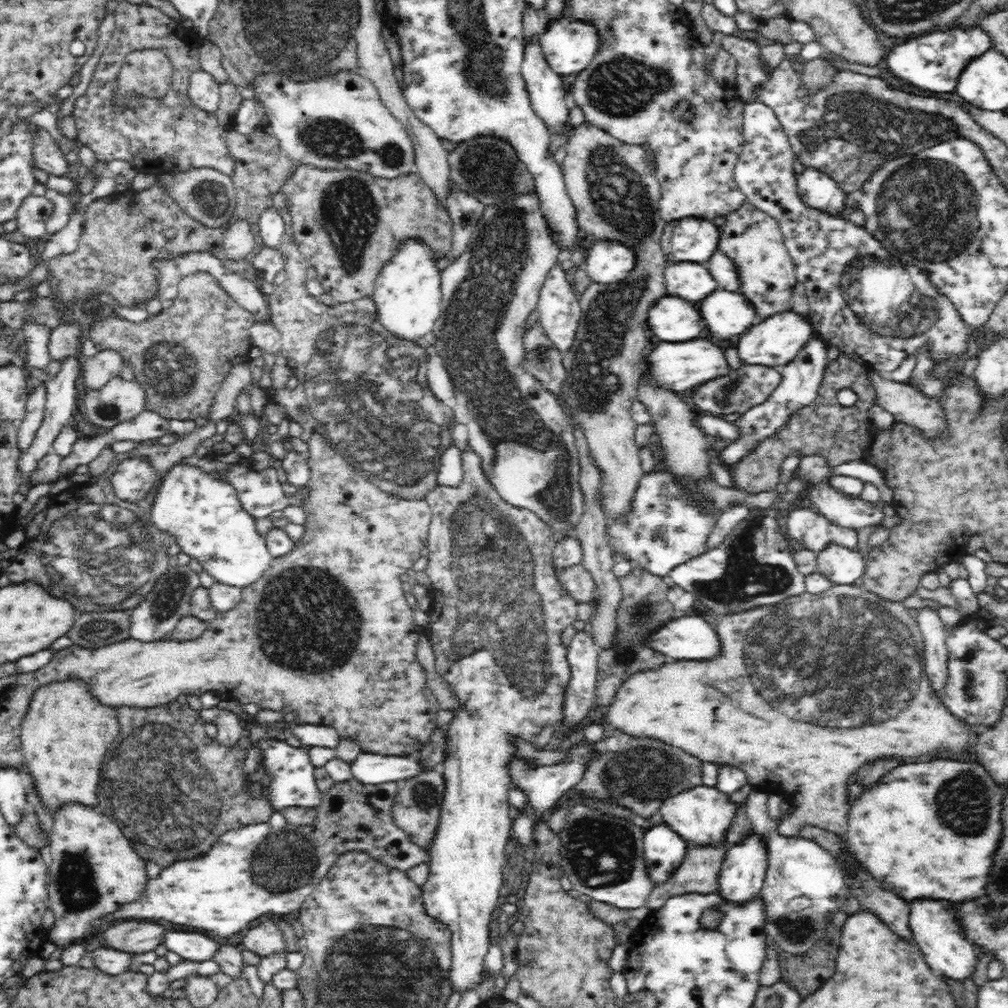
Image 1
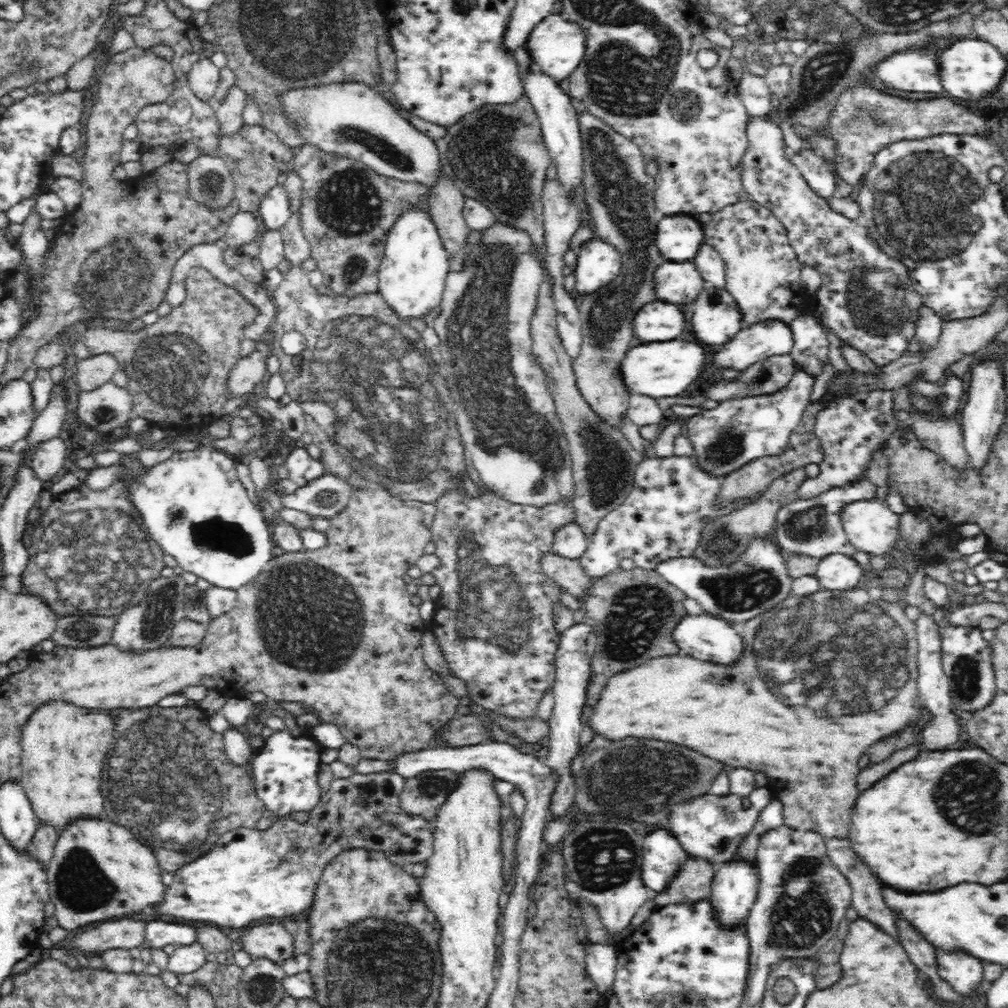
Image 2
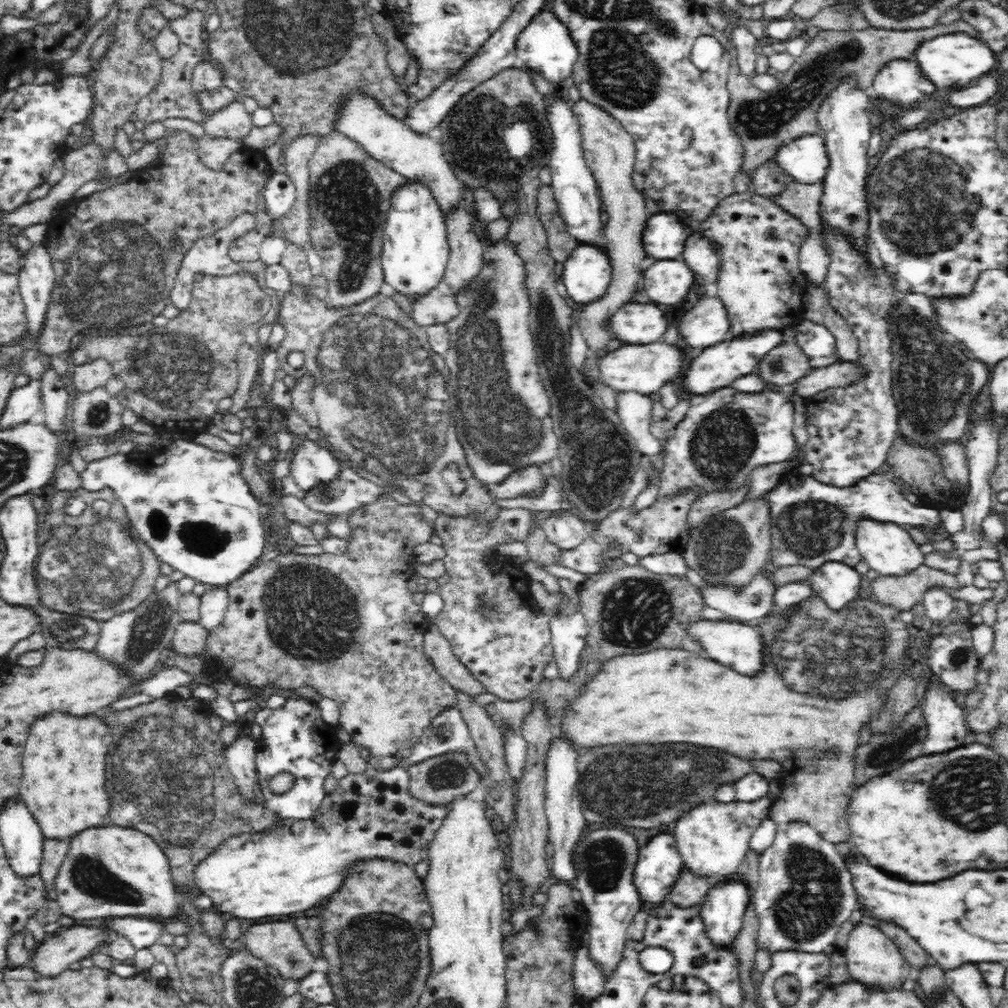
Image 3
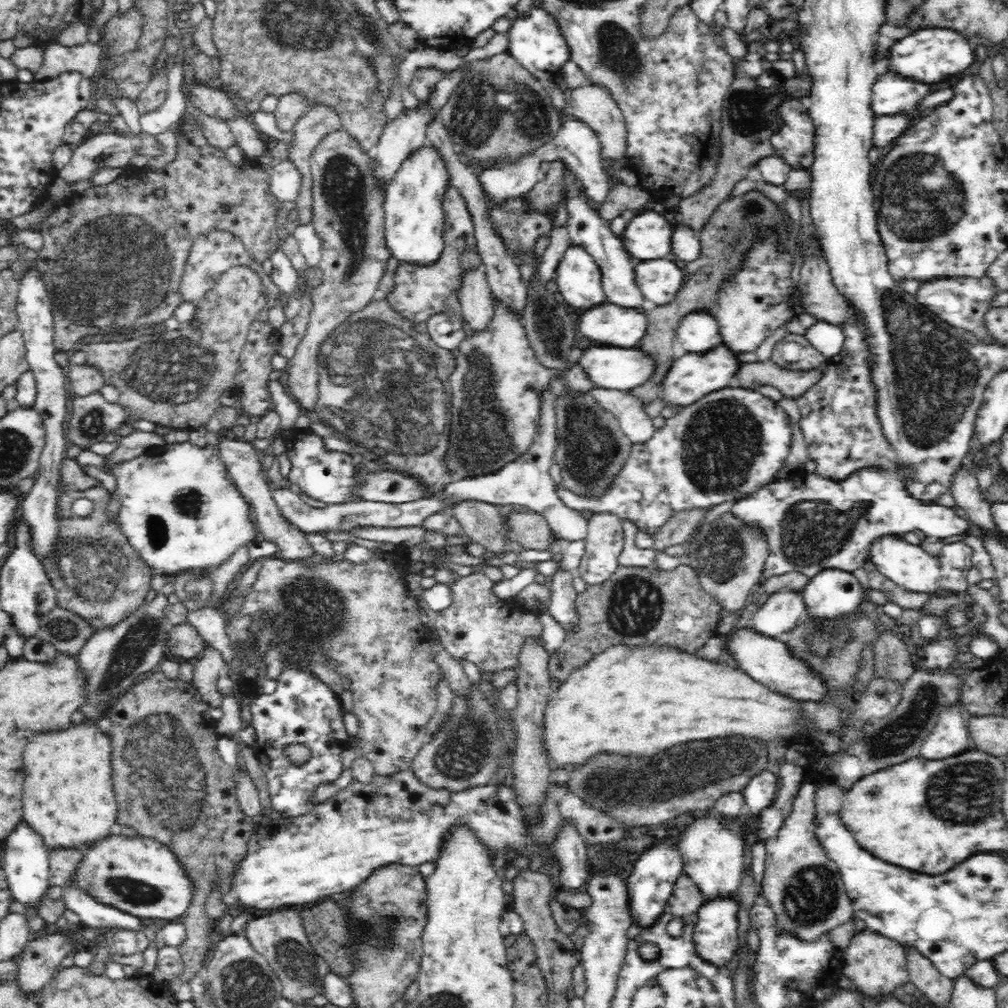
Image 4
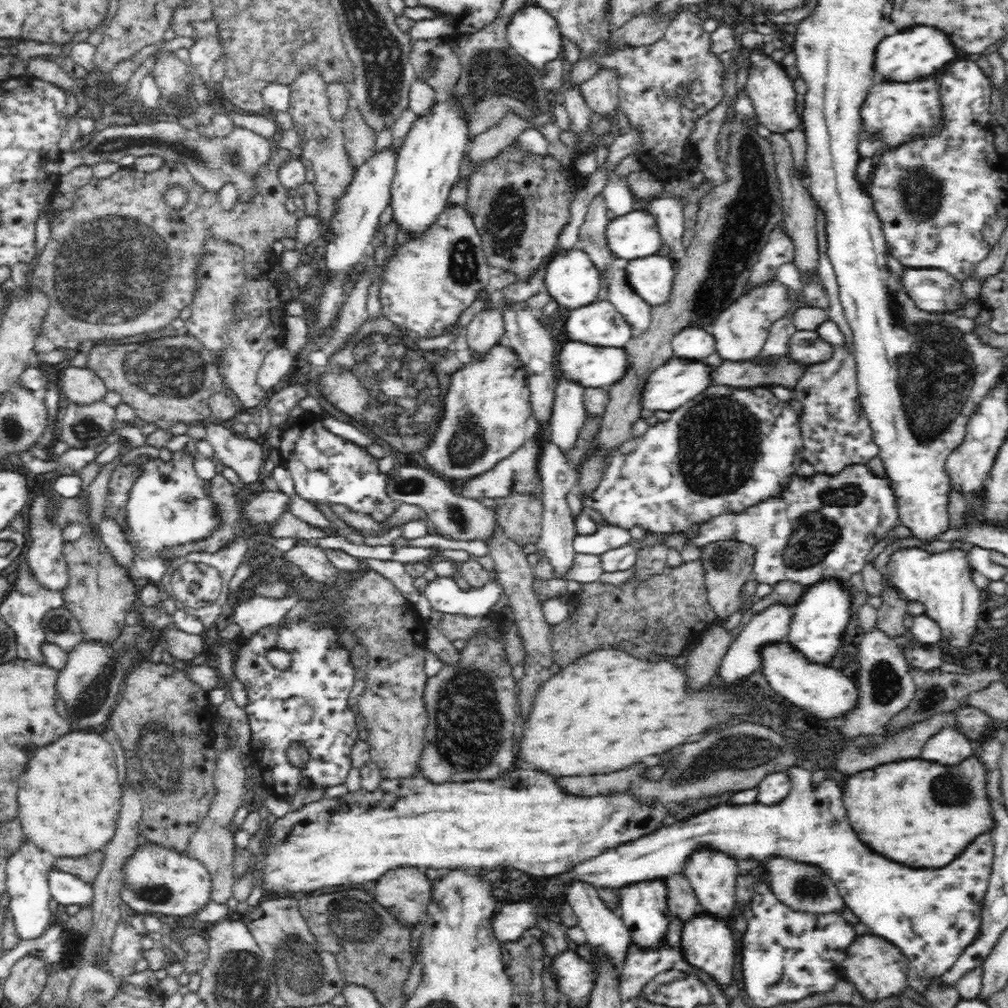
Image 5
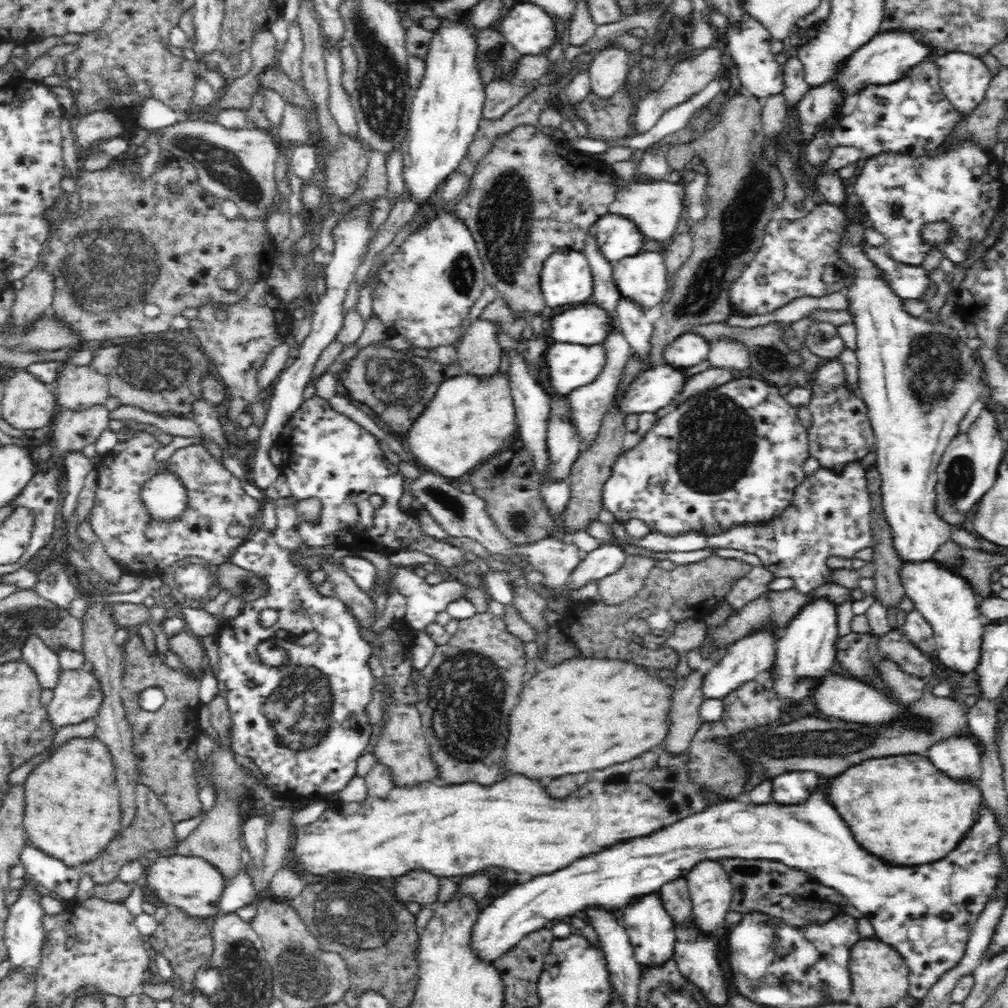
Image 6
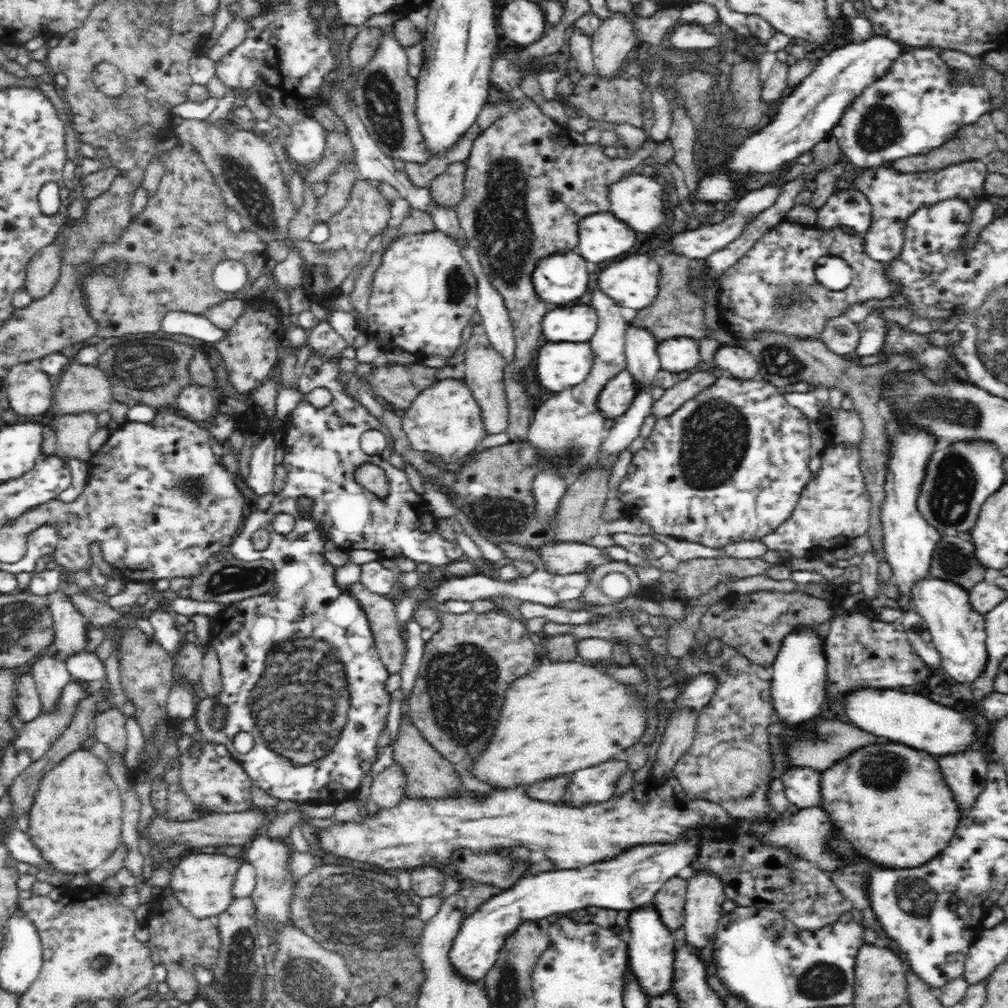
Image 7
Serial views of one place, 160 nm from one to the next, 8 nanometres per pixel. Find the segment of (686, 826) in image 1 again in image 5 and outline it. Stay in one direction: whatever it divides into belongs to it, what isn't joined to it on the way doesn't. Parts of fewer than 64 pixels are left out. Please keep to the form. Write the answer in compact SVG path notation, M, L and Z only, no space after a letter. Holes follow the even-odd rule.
M706 849L695 852L691 856L690 862L686 864L684 875L689 880L694 895L698 899L701 914L710 915L718 920L723 920L722 918L733 914L733 908L736 906L734 884L739 872L737 862L720 852Z

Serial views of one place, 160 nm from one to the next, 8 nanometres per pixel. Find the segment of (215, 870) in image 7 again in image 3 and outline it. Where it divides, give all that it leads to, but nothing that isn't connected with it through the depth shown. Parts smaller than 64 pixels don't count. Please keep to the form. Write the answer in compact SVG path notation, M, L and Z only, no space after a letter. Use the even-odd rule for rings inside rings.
M112 826L94 828L82 832L70 842L70 854L65 858L64 866L56 878L57 900L63 915L80 920L98 918L100 916L135 916L149 918L151 916L179 916L181 904L176 893L172 867L160 844L151 834L144 834L138 829Z

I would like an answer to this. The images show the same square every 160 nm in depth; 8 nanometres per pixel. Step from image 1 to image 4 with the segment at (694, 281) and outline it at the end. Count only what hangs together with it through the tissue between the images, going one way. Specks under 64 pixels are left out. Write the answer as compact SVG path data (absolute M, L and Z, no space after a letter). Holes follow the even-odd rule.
M668 257L636 261L634 278L644 298L657 306L674 300L683 280L683 269Z

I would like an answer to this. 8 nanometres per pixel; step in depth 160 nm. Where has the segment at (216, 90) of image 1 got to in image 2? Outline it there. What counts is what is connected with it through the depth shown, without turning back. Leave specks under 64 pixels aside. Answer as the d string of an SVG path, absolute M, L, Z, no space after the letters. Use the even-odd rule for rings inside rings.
M209 57L198 60L187 72L189 88L199 99L208 101L221 81L221 71Z

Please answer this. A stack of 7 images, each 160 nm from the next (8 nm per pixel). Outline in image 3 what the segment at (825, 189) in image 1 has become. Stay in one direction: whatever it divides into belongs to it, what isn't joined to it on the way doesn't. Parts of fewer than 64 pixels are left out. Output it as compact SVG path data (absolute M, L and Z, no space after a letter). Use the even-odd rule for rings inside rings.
M810 132L790 138L778 146L772 159L774 164L787 174L787 178L806 184L820 183L826 172L826 153L824 153L824 139L822 134Z

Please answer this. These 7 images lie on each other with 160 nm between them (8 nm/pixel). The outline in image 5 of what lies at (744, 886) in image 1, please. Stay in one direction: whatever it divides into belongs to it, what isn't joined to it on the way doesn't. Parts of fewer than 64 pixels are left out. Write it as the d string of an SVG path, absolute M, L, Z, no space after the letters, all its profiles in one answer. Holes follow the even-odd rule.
M698 914L683 923L680 934L682 959L691 967L706 973L720 991L734 982L734 960L736 960L735 934L724 920L718 920L710 915Z

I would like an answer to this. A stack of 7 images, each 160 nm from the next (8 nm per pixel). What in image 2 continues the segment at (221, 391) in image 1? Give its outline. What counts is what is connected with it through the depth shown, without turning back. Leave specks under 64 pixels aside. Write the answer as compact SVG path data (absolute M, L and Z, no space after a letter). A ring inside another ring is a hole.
M255 350L247 358L243 358L232 369L232 376L229 377L228 387L232 395L251 395L256 384L264 383L267 378L268 356Z

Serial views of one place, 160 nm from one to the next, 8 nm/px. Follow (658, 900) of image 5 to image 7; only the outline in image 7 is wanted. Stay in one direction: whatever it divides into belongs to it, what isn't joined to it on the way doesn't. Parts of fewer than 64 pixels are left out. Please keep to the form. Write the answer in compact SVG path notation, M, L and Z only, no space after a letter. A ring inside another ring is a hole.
M650 906L633 909L629 914L630 940L628 940L630 974L642 995L648 1000L657 999L671 992L675 975L675 941L671 938L664 923L658 918L658 913Z

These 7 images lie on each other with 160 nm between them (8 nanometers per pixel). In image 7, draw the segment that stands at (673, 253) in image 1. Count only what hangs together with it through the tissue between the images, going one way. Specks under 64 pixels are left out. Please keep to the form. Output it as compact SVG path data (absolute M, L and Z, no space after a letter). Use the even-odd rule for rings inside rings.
M610 211L596 212L580 218L576 224L576 233L578 233L578 244L574 249L575 252L578 252L587 263L594 263L595 267L605 265L612 262L614 258L622 256L634 246L636 240L632 229Z

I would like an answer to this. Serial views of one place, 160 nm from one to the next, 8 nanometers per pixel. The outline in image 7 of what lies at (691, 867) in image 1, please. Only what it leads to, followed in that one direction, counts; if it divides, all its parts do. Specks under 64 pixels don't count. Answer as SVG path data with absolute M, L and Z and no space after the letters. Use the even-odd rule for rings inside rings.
M679 877L666 880L648 902L648 906L658 913L658 918L669 931L682 925L682 910L687 893L687 882Z

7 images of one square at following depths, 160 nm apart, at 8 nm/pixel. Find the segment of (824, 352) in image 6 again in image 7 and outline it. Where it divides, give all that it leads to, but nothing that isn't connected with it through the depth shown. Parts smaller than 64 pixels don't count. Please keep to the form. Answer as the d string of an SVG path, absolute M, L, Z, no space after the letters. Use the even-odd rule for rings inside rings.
M844 314L828 322L819 340L828 345L834 353L852 356L860 346L860 338L862 338L860 324L855 324Z

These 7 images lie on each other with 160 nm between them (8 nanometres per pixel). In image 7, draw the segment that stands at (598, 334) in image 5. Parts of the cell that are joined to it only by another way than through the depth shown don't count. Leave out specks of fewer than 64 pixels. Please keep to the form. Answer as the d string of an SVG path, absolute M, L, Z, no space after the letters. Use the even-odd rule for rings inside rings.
M590 304L558 305L540 322L541 335L549 342L589 343L597 325L597 312Z

